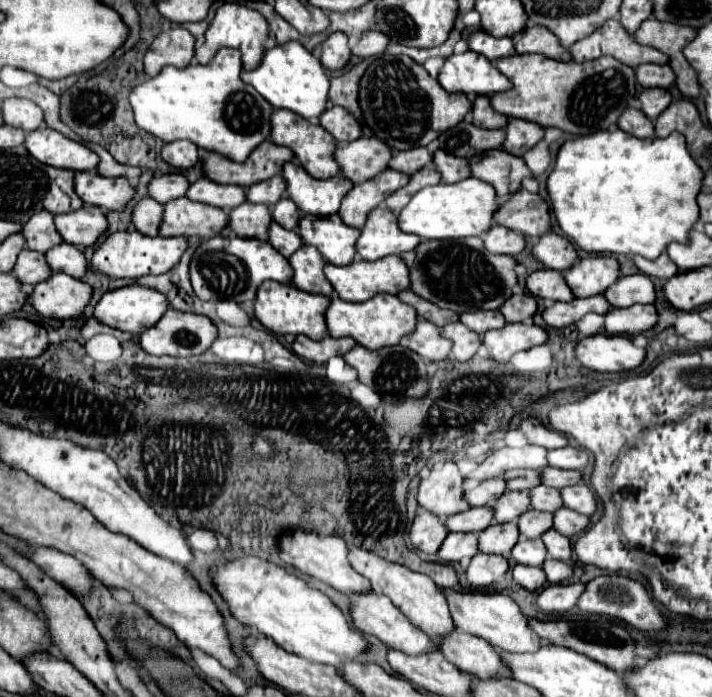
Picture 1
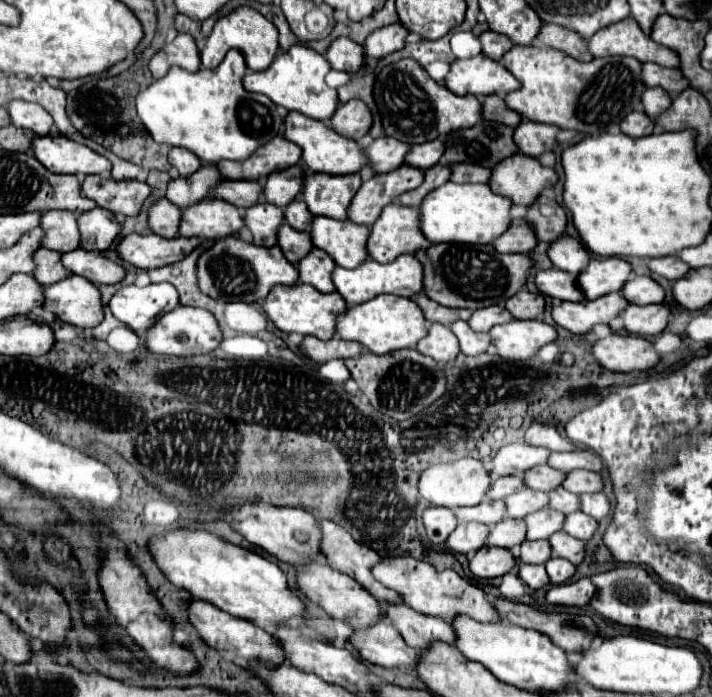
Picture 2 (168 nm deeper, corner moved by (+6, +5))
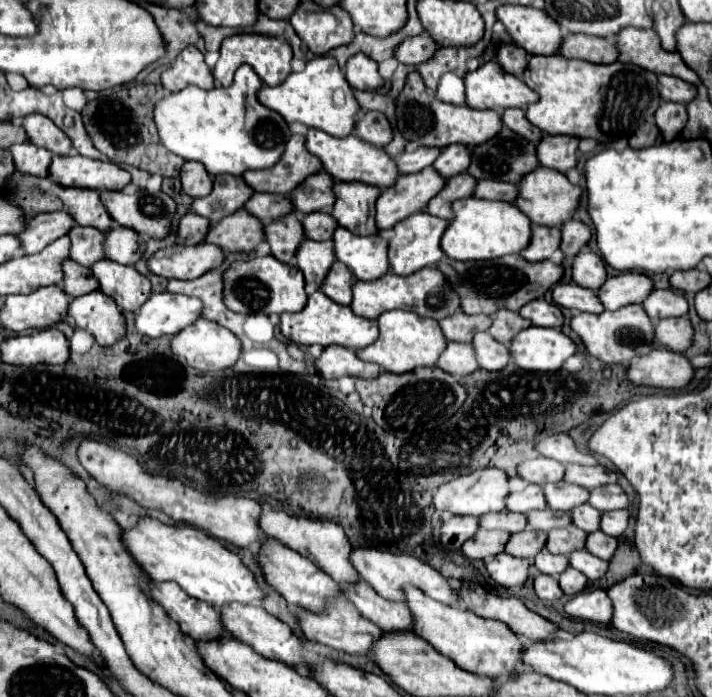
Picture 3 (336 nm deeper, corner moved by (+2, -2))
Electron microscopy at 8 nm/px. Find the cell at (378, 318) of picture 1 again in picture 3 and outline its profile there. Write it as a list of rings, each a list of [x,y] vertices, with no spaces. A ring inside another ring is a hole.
[[[386,310],[378,316],[376,322],[380,328],[380,336],[370,346],[358,350],[356,356],[366,362],[376,362],[384,370],[402,372],[416,366],[434,366],[436,358],[440,356],[440,350],[444,350],[446,338],[436,320],[424,318],[410,310]]]

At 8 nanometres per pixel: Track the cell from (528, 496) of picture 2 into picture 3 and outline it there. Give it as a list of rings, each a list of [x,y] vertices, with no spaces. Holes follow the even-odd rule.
[[[544,508],[544,510],[530,510],[526,512],[526,520],[528,520],[528,526],[534,528],[534,530],[552,530],[556,526],[570,526],[570,518],[568,518],[568,512],[562,512],[562,510],[550,510],[550,508]]]

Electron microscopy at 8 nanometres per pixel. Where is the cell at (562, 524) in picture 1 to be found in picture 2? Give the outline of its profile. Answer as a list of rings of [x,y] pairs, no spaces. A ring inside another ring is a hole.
[[[580,511],[568,515],[564,521],[564,531],[576,539],[582,539],[582,541],[590,541],[594,537],[596,529],[598,529],[596,519],[588,517],[586,513],[580,513]]]

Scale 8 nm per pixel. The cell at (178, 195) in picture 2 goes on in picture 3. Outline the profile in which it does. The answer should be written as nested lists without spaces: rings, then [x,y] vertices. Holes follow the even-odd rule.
[[[218,174],[214,178],[212,192],[204,198],[192,200],[192,212],[208,218],[210,222],[218,222],[220,218],[240,210],[252,192],[254,190],[240,176]]]

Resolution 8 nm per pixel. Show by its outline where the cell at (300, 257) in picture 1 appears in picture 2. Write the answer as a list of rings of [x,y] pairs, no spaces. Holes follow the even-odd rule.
[[[314,247],[310,251],[310,255],[306,255],[298,263],[300,283],[308,283],[324,293],[336,291],[336,287],[332,283],[334,267],[336,267],[336,263],[332,263],[332,259],[328,259],[328,255],[324,255],[324,251],[316,251],[316,247]]]

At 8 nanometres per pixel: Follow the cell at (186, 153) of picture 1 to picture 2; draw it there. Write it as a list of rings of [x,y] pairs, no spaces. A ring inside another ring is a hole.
[[[174,147],[168,155],[168,161],[172,167],[176,167],[180,177],[188,177],[200,169],[200,159],[182,147]]]

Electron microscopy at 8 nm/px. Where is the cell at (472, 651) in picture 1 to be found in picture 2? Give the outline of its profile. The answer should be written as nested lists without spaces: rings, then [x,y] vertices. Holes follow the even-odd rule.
[[[390,603],[384,609],[384,619],[390,621],[402,635],[402,639],[416,649],[426,649],[430,641],[446,641],[454,643],[456,635],[450,623],[440,617],[428,617],[410,609],[404,603]]]

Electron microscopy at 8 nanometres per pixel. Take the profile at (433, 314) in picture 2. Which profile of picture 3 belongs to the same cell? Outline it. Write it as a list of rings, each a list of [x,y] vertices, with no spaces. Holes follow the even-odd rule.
[[[456,312],[452,316],[438,320],[438,326],[442,328],[446,340],[456,340],[456,342],[472,342],[472,334],[488,330],[490,324],[492,324],[490,316],[484,314],[468,316],[464,312]]]

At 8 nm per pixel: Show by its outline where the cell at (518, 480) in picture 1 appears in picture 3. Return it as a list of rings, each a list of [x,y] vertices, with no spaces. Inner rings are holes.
[[[564,480],[546,484],[546,486],[542,486],[542,490],[546,496],[548,508],[552,508],[552,510],[568,512],[568,510],[572,510],[572,506],[580,506],[580,504],[588,502],[588,490],[586,488],[564,482]]]

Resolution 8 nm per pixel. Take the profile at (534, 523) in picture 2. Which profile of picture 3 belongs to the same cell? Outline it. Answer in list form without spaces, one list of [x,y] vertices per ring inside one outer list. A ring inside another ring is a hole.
[[[572,524],[566,528],[554,528],[548,532],[546,550],[552,554],[568,556],[570,550],[582,550],[584,548],[584,538],[586,538],[586,532],[572,526]]]

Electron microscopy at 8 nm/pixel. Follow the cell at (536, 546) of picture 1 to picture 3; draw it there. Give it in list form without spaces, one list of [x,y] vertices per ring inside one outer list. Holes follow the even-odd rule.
[[[542,550],[542,552],[536,554],[536,558],[534,558],[534,566],[536,566],[542,574],[558,576],[560,570],[566,570],[566,568],[568,568],[568,556],[556,556],[556,554],[550,554],[548,550]]]

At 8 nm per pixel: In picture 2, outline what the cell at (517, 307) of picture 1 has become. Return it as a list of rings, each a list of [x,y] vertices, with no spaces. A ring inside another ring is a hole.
[[[518,291],[514,297],[506,301],[506,309],[514,315],[514,319],[540,319],[544,307],[544,295],[530,291]]]

